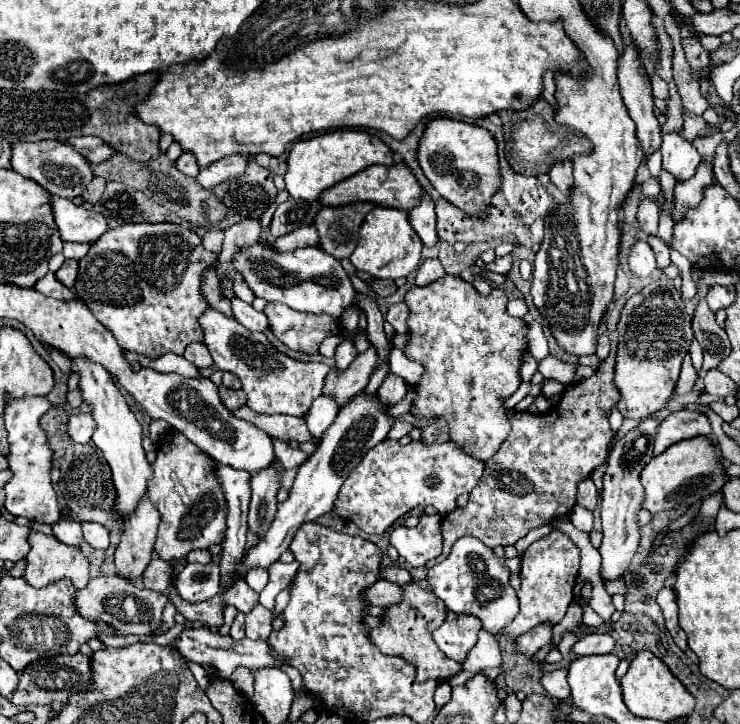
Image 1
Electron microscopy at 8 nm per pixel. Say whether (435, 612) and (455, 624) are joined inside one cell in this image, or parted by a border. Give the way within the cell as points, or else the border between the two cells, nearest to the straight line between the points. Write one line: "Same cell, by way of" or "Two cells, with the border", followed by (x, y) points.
Two cells, with the border (447, 610), (447, 615), (444, 623), (442, 623), (442, 626), (438, 627), (438, 629), (436, 629), (433, 632), (434, 641), (438, 646)

